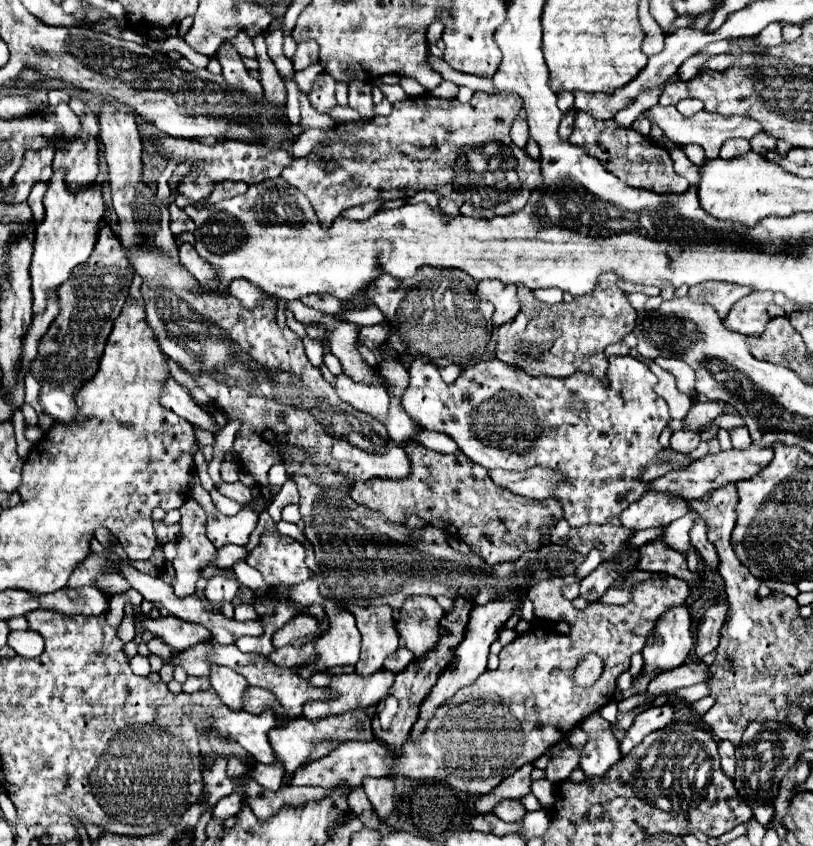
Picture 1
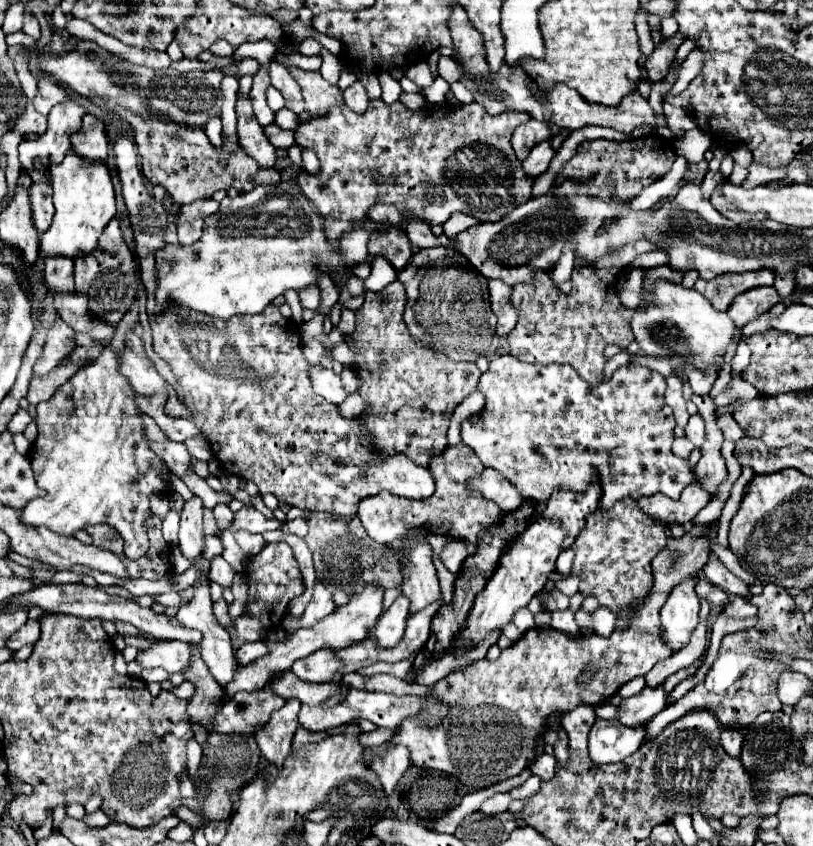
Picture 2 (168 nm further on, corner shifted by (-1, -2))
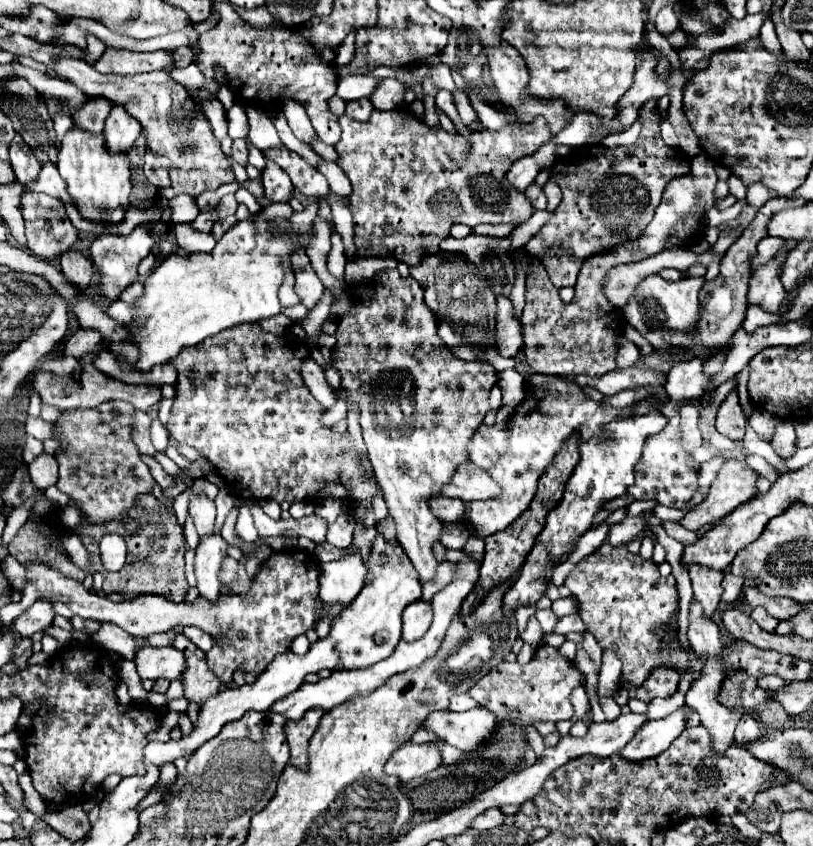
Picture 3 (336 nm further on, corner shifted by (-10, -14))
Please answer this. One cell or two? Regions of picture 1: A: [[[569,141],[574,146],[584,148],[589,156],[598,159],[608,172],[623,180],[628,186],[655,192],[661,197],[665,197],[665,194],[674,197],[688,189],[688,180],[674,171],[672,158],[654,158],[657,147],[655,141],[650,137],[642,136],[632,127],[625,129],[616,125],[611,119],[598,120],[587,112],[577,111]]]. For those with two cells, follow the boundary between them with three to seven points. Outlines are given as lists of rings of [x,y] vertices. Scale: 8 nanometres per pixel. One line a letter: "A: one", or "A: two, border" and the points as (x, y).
A: one

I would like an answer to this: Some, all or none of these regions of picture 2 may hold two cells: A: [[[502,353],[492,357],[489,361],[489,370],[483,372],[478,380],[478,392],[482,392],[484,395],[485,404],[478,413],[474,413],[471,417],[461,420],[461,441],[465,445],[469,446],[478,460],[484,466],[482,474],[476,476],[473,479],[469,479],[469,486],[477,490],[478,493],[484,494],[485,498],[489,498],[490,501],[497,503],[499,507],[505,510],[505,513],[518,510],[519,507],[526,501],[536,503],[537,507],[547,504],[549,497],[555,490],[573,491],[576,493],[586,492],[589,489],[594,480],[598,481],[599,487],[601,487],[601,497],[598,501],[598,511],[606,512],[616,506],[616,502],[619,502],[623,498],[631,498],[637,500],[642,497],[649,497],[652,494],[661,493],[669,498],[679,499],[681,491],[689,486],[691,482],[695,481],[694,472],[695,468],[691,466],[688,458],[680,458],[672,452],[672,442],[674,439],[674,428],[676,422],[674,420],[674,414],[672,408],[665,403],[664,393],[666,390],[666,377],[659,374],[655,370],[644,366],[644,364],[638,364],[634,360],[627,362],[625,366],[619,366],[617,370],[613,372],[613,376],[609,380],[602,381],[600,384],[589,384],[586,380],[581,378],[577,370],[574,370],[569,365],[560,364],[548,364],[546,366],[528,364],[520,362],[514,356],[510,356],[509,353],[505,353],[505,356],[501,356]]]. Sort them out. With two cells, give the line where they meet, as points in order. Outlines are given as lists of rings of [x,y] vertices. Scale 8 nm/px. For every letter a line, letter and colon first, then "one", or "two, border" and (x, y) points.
A: two, border (484, 467), (492, 467), (506, 477), (526, 500)

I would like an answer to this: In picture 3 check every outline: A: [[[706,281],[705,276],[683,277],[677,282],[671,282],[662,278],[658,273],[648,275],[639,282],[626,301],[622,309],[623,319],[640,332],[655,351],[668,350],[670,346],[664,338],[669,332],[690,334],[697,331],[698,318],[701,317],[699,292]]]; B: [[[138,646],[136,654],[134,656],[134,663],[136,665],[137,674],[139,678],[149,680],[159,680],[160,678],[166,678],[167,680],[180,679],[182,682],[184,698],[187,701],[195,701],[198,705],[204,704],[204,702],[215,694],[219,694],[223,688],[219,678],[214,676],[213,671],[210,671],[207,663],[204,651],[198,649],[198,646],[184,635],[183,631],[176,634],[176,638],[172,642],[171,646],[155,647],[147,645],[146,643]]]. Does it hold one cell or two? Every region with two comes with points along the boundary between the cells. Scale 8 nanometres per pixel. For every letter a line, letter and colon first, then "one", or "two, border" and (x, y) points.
A: one
B: two, border (171, 645), (183, 653), (185, 660), (185, 667), (179, 678)

